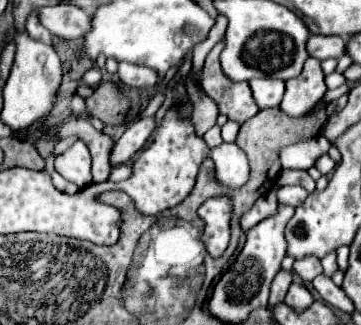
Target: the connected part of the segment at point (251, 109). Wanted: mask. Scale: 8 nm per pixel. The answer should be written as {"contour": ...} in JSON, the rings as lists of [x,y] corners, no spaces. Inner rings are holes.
{"contour":[[[219,41],[209,51],[201,75],[201,87],[217,103],[219,113],[227,115],[231,121],[245,123],[249,117],[255,115],[255,111],[259,111],[259,107],[251,95],[247,81],[233,83],[231,79],[227,79],[227,75],[223,75],[219,63],[221,51],[223,51],[223,41]]]}

